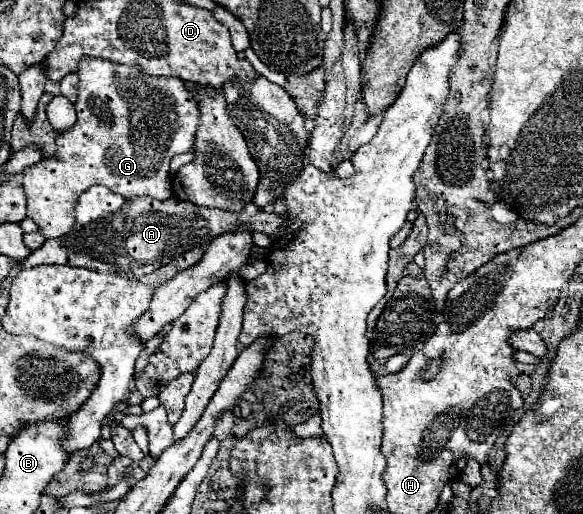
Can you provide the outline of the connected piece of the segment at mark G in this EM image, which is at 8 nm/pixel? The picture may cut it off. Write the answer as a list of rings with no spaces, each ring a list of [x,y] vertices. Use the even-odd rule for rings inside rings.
[[[89,56],[79,62],[79,98],[75,102],[75,110],[75,126],[57,134],[55,156],[43,158],[35,166],[23,170],[27,216],[39,224],[39,232],[45,238],[59,238],[73,228],[77,198],[93,184],[103,184],[127,200],[149,196],[163,202],[171,198],[169,162],[175,154],[189,152],[193,148],[195,130],[199,126],[197,102],[179,78],[151,76],[131,66]]]

